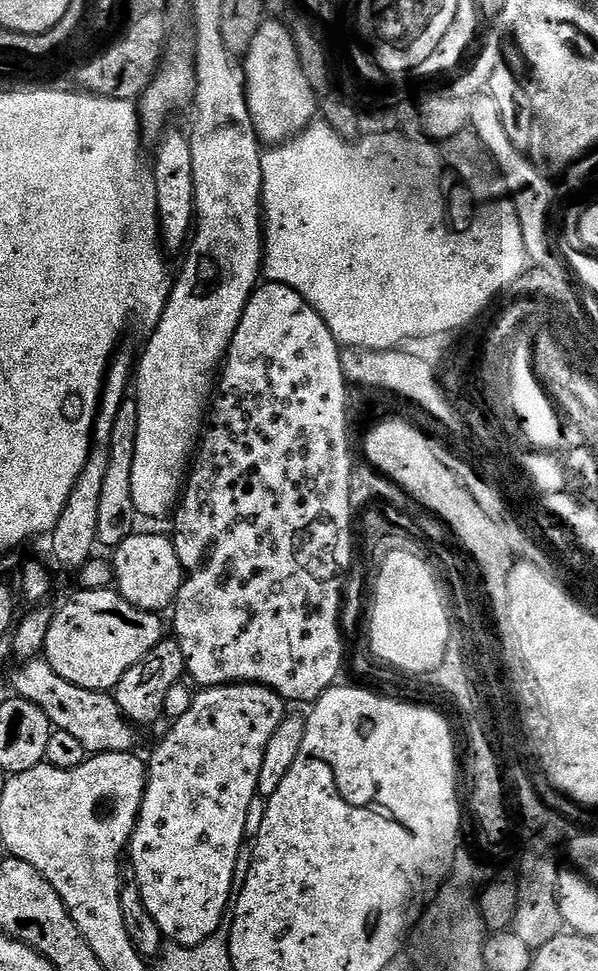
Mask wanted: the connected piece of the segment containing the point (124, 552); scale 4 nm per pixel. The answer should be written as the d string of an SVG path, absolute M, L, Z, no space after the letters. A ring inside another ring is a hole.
M137 531L114 549L110 563L115 591L119 592L126 602L141 608L143 612L157 614L163 613L163 608L168 610L175 605L180 587L184 585L186 573L180 564L176 548L167 535L159 536L156 532ZM152 595L161 595L160 600L148 600L148 596Z

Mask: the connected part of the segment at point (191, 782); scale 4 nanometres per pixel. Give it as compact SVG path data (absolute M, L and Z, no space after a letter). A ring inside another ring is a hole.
M223 684L217 688L197 691L192 697L190 710L186 710L186 714L182 714L182 718L171 721L169 728L172 729L157 742L152 757L147 757L144 797L142 798L140 813L136 819L136 829L133 830L130 841L133 872L131 872L131 875L134 877L137 886L140 887L142 902L146 906L146 910L150 910L150 918L154 918L154 922L158 922L160 933L164 935L165 941L179 944L182 948L193 948L221 931L220 923L223 920L225 923L226 913L229 911L230 901L234 896L232 879L237 879L238 876L236 871L238 854L245 847L246 812L250 807L251 800L258 796L256 787L258 786L258 773L262 771L262 754L266 754L270 734L274 734L274 730L278 730L278 726L284 721L286 715L284 708L286 708L286 701L274 690L270 690L261 684Z

